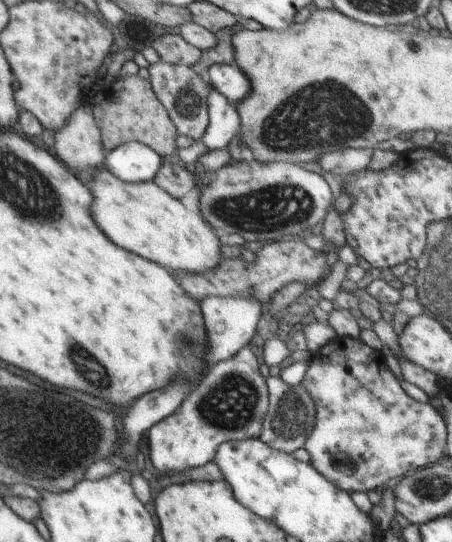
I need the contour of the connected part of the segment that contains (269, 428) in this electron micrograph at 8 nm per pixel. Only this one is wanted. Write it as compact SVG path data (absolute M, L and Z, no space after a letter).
M282 376L268 377L269 412L263 420L260 438L272 448L292 454L305 446L305 442L315 425L315 404L311 394L300 384L286 383Z

